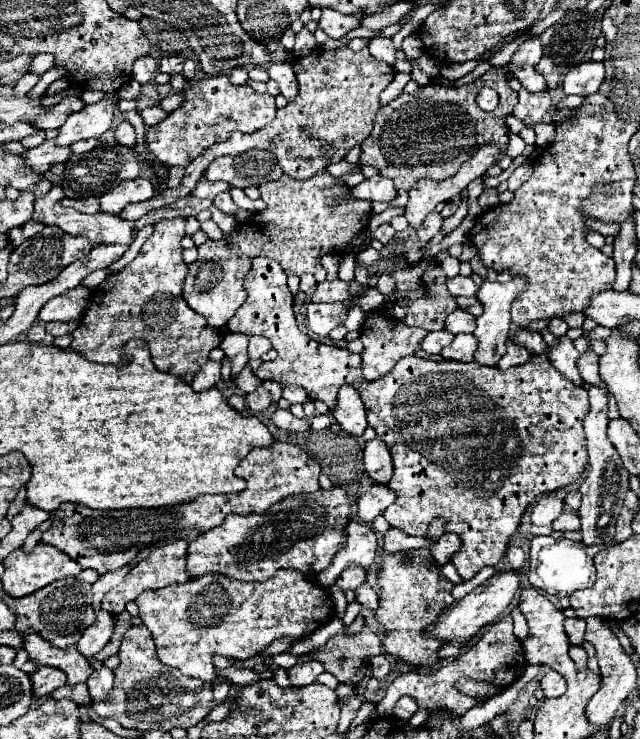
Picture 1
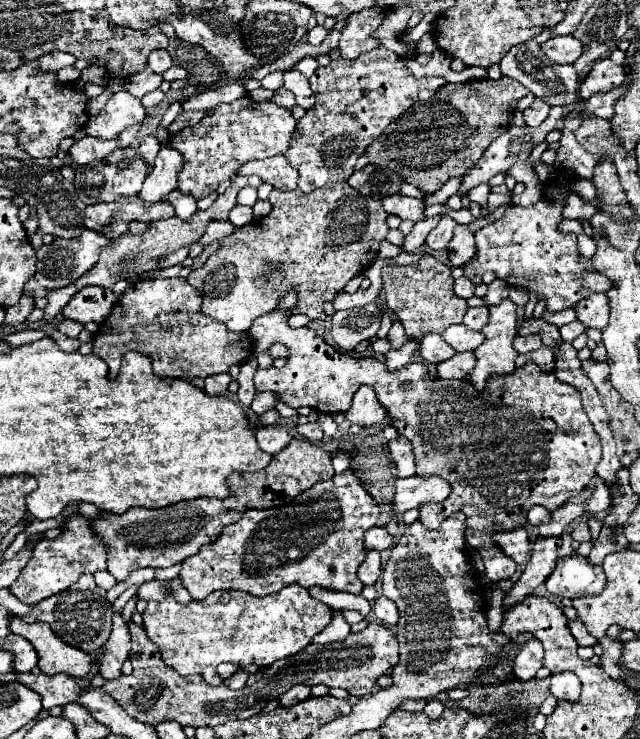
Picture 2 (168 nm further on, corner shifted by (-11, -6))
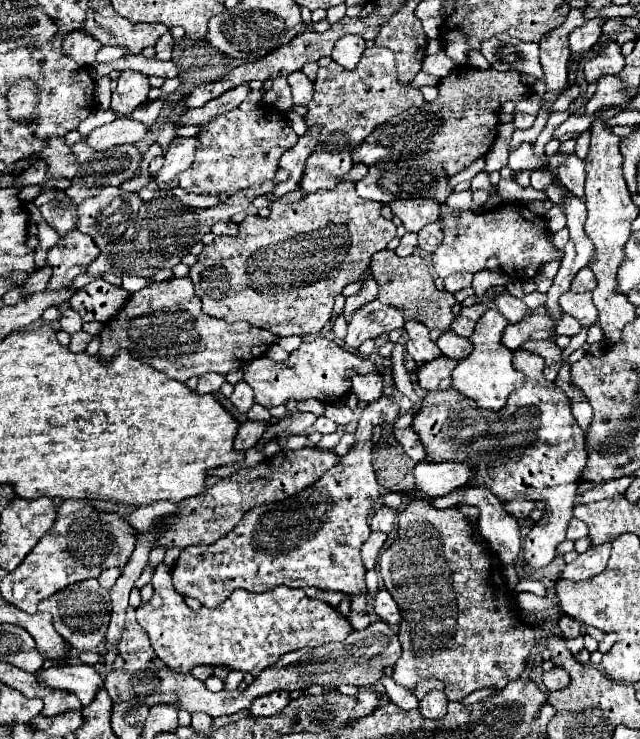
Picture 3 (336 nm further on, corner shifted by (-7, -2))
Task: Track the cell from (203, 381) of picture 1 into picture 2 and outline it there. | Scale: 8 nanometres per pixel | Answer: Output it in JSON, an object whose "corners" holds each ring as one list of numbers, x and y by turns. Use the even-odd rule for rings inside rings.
{"corners":[[230,373,212,375,212,377,208,377,208,379,206,379,206,387,204,387,204,391,206,391,208,395,222,395,222,393,226,393,226,389,228,389,228,383,230,383,230,381,232,381]]}

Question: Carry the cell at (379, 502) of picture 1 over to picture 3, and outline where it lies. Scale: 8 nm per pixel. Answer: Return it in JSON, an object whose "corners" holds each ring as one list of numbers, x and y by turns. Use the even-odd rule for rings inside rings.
{"corners":[[418,463,414,469,416,485,428,497,444,497,446,493,464,487,472,477,474,469,466,463]]}

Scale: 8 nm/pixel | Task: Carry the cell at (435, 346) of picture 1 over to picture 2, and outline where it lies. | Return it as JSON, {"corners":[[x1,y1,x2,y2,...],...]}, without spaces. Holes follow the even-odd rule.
{"corners":[[428,333,428,335,422,339,420,353,422,353,422,357,424,357,426,363,442,363,442,361,450,359,456,351,450,349,450,345,442,339,442,335]]}

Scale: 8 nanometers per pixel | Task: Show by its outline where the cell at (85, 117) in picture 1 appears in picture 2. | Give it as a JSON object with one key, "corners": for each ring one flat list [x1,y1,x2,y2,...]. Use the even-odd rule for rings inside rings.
{"corners":[[122,89,122,91,114,93,110,97,110,101,106,103,106,107,86,123,84,131,90,137,114,139,118,133,122,133,130,125,142,123,144,115,146,115,146,111,142,107,140,99]]}

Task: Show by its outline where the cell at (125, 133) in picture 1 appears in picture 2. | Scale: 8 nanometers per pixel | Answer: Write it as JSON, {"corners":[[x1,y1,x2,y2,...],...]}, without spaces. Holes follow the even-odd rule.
{"corners":[[148,135,148,137,140,143,138,151,140,151,140,155,146,159,146,163,150,163,150,165,152,165,152,161,154,161,156,153,160,151,160,141,158,141,154,135]]}

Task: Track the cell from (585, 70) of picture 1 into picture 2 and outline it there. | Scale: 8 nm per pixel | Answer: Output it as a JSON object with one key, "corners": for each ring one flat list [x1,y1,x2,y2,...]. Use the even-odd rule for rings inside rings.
{"corners":[[610,59,598,61,580,83,580,97,590,99,596,93,608,93,624,83,624,67,614,65]]}

